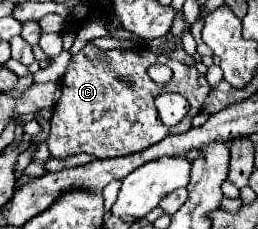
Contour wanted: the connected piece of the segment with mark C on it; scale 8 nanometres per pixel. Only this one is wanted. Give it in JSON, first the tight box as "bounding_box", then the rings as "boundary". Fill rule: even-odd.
{"bounding_box":[47,44,211,158],"boundary":[[[87,44],[73,54],[67,74],[61,78],[61,98],[55,104],[51,134],[47,138],[49,152],[53,158],[67,158],[81,152],[95,158],[117,158],[141,152],[161,142],[165,136],[187,132],[209,90],[211,86],[207,78],[193,66],[185,66],[173,58],[155,54],[145,46],[103,52],[97,46]],[[155,62],[171,66],[173,78],[167,84],[157,84],[149,78],[147,68]],[[163,92],[177,92],[189,100],[189,116],[175,126],[165,126],[157,114],[155,98]]]}

